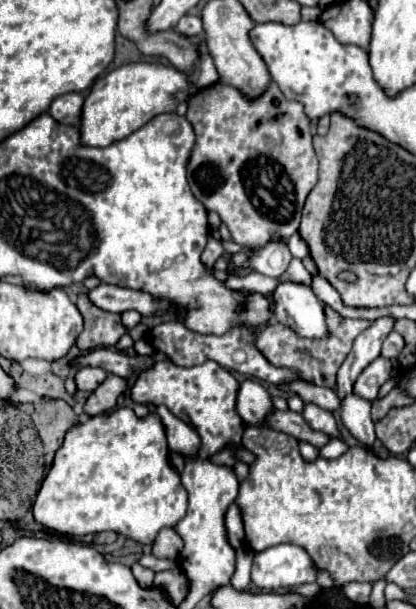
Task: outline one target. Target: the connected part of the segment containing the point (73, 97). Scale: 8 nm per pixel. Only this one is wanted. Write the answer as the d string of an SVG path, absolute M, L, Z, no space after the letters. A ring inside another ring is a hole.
M77 92L63 94L53 100L53 104L47 112L61 124L79 124L83 102L85 102L83 94L77 94Z

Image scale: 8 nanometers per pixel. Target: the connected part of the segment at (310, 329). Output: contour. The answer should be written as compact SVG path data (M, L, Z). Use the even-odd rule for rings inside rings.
M295 282L281 284L275 292L275 320L293 328L297 336L325 338L329 328L325 324L323 302L313 294L311 288Z

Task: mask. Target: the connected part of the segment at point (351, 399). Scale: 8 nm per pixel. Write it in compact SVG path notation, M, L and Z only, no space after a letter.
M349 394L341 400L341 420L345 428L369 450L373 450L375 428L371 420L371 400Z

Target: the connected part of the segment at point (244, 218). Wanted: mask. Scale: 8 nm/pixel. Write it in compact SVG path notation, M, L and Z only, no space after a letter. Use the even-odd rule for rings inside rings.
M215 82L189 98L185 118L195 130L195 146L187 162L187 182L193 196L207 212L219 214L221 222L229 228L231 238L241 246L263 248L269 242L287 242L299 230L301 210L307 194L317 184L319 168L303 104L287 100L273 82L257 98L249 98L233 86Z

